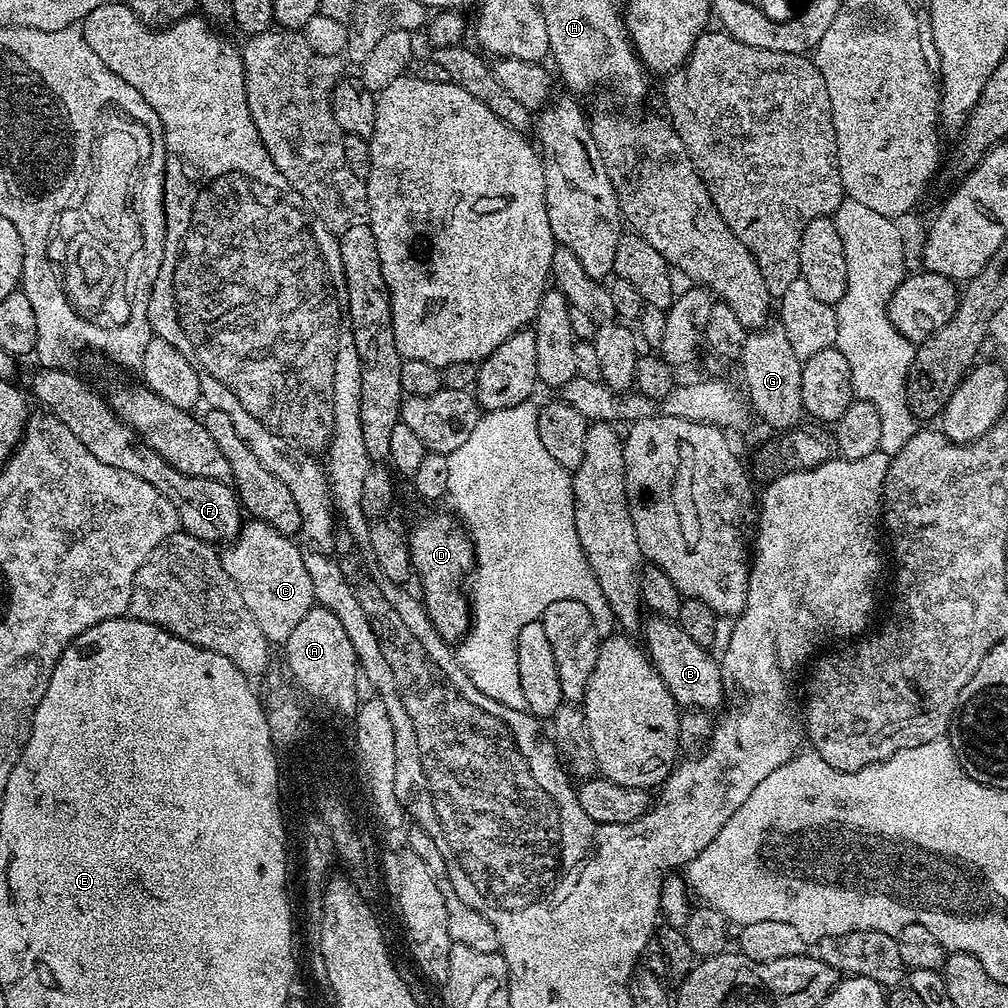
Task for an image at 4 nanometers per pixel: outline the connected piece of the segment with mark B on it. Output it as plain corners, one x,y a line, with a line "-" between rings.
649,615
642,624
643,643
652,657
652,664
658,670
662,682
666,682
666,690
675,698
681,709
700,709
715,713
715,708
726,700
726,685
721,661
712,657
709,649
693,642
686,630
676,620
667,620
661,616

